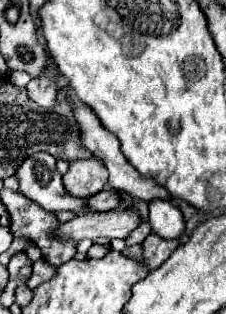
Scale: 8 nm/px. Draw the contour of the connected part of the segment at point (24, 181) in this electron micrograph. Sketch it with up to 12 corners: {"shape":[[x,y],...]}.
{"shape":[[46,152],[18,166],[20,192],[48,212],[84,210]]}

